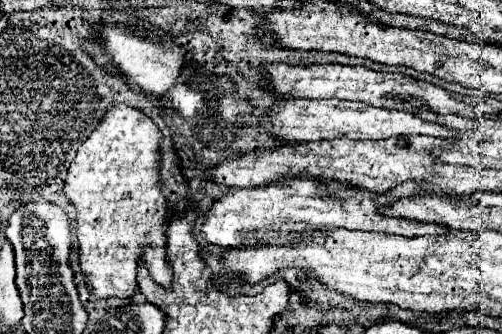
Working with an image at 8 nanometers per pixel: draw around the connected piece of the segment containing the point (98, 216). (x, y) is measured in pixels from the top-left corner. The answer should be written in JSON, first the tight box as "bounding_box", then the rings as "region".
{"bounding_box":[64,104,172,298],"region":[[[118,104],[106,110],[68,168],[64,192],[78,210],[80,262],[86,284],[96,298],[132,296],[140,256],[144,256],[158,284],[168,286],[172,282],[172,268],[164,258],[166,252],[162,252],[166,248],[168,202],[160,184],[160,160],[160,128],[138,108]]]}

